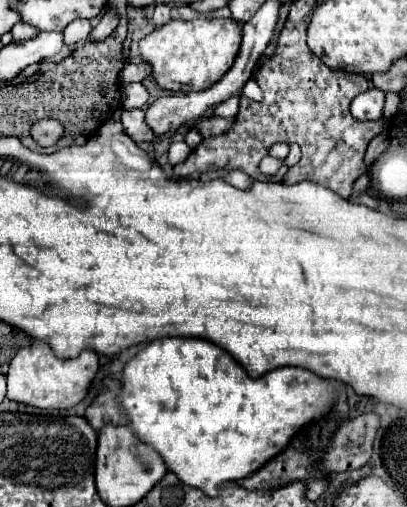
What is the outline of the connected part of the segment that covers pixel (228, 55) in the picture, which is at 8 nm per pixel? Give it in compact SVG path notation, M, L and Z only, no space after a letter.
M233 19L169 21L141 39L141 55L153 67L153 79L167 91L205 91L233 65L241 47L241 25Z

